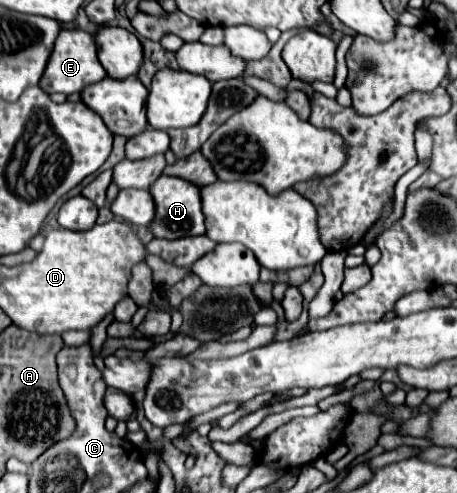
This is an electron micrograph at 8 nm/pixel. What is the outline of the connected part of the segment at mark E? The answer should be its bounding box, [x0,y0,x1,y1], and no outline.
[39,29,107,95]

